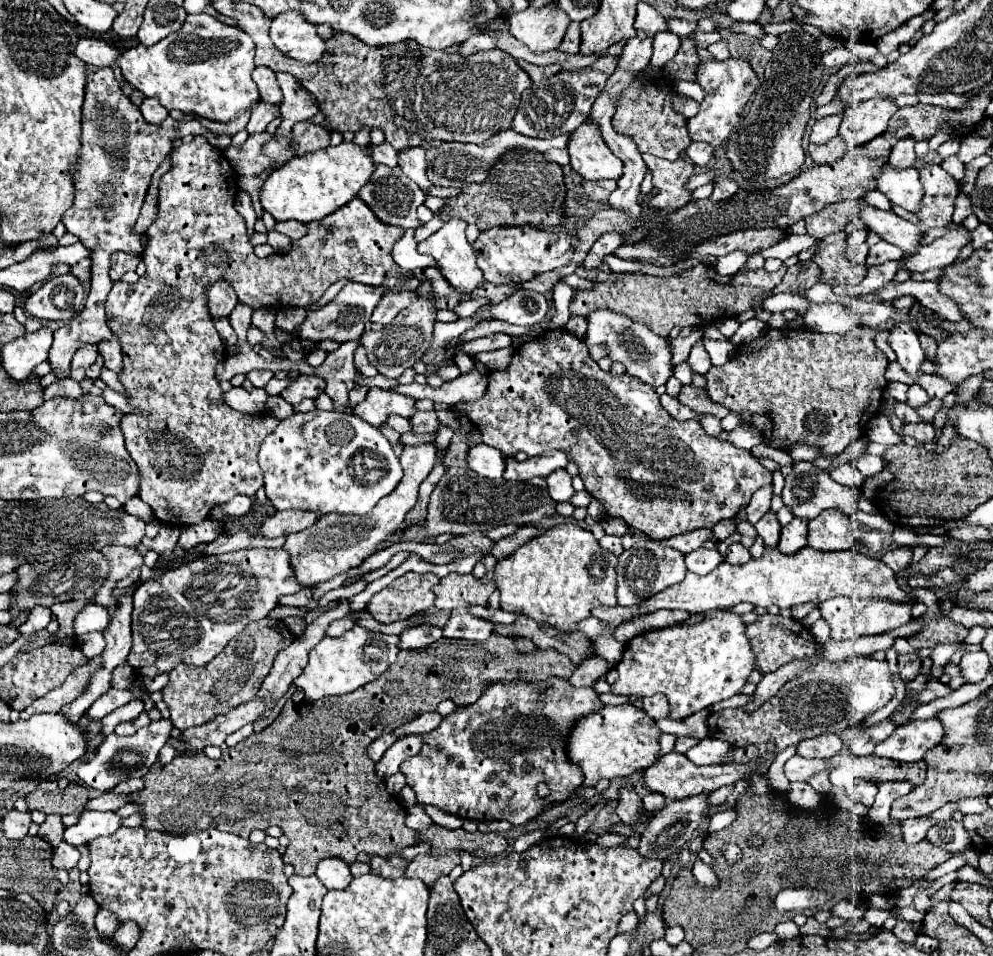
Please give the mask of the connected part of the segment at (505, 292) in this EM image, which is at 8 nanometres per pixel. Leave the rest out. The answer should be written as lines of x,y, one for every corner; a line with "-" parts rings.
489,282
476,287
472,293
470,293
471,299
488,299
490,303
498,303
498,301
504,301
506,297
514,295
518,289
520,289
522,283
506,283
502,287
496,287
496,285
490,285

